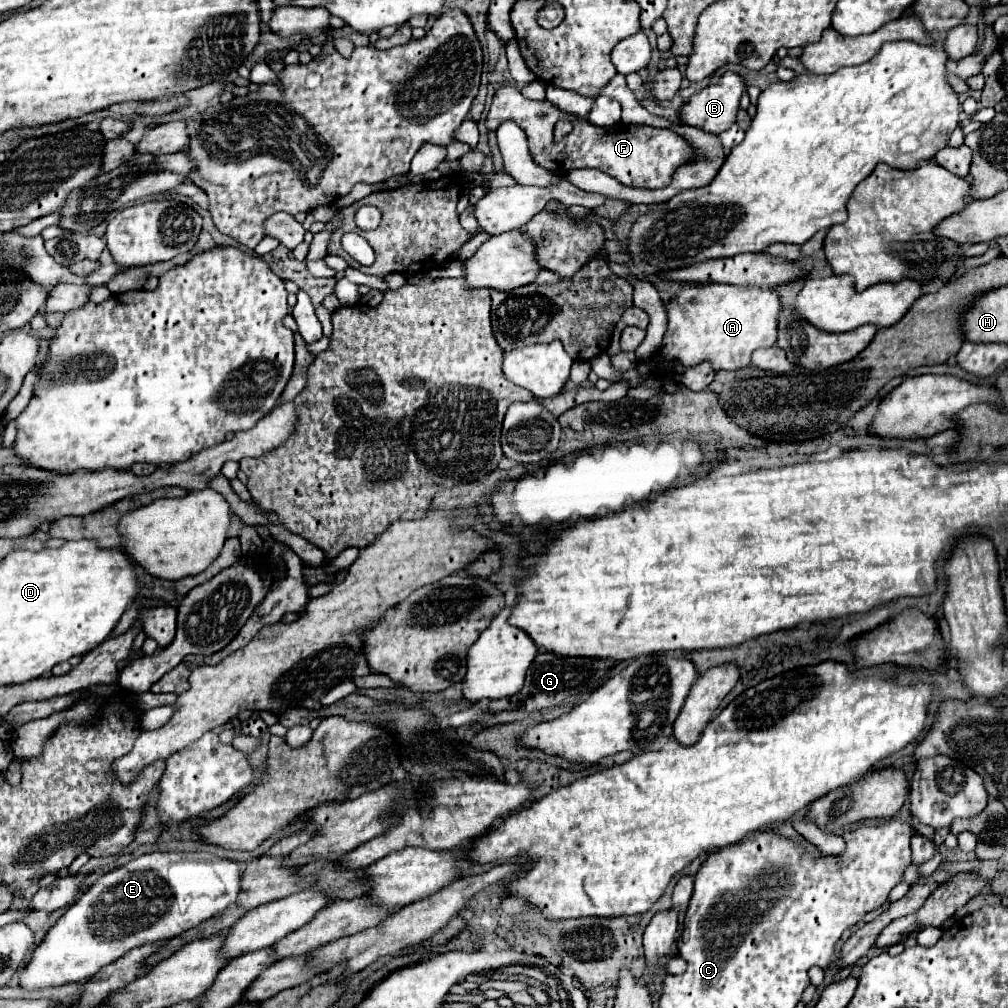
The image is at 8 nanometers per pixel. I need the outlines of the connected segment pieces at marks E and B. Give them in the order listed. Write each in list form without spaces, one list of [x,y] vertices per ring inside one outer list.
[[[149,853],[149,855],[141,855],[141,857],[135,857],[131,859],[129,863],[101,875],[59,919],[57,923],[49,929],[49,933],[45,935],[45,939],[37,945],[37,949],[33,951],[33,955],[29,957],[25,969],[21,971],[21,977],[19,977],[19,985],[27,991],[35,991],[35,989],[43,989],[43,987],[59,987],[59,985],[65,985],[65,983],[75,983],[75,981],[85,981],[89,979],[93,973],[97,973],[101,967],[109,965],[111,961],[119,959],[123,953],[139,947],[139,945],[151,945],[155,941],[161,941],[161,939],[173,939],[197,925],[201,925],[203,921],[219,915],[223,909],[227,909],[227,905],[231,905],[237,895],[239,895],[239,883],[241,883],[241,869],[239,869],[239,863],[237,861],[227,861],[227,859],[219,859],[211,853]]]
[[[725,73],[719,81],[691,95],[679,109],[679,119],[685,125],[717,135],[735,123],[743,89],[745,85],[739,75]]]

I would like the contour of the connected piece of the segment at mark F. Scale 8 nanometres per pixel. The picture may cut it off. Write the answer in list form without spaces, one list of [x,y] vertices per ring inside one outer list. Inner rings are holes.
[[[503,85],[495,91],[485,125],[489,131],[497,131],[497,127],[503,121],[515,121],[527,135],[527,145],[529,145],[529,153],[533,161],[539,167],[559,177],[565,177],[565,173],[573,169],[599,169],[615,177],[619,183],[627,187],[661,189],[667,183],[671,183],[673,171],[679,165],[695,157],[691,145],[683,141],[683,137],[679,137],[671,129],[657,129],[657,127],[647,127],[647,125],[627,125],[627,123],[613,125],[611,129],[599,129],[585,119],[579,119],[571,113],[561,111],[547,99],[545,101],[525,99],[519,93],[519,89],[513,85]],[[559,119],[569,119],[573,123],[573,131],[561,141],[555,141],[553,129]]]

